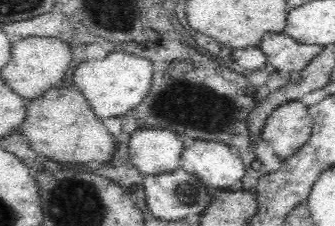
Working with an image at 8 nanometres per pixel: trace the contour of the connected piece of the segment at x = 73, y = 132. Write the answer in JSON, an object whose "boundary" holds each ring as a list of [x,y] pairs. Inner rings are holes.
{"boundary":[[[76,87],[52,88],[40,98],[31,100],[25,122],[18,132],[28,137],[36,153],[58,163],[82,163],[88,169],[96,164],[107,164],[116,157],[118,139],[108,132]]]}

